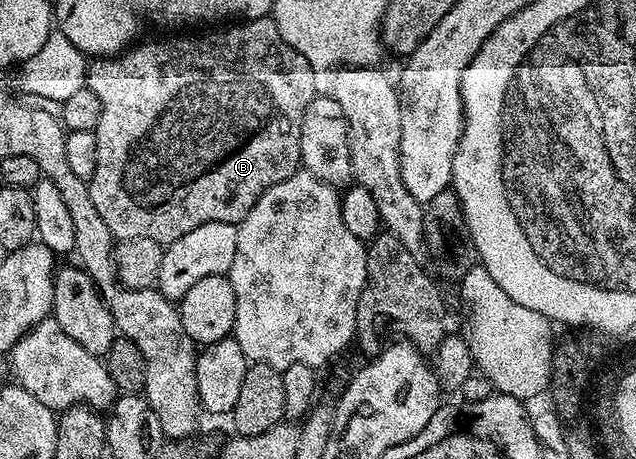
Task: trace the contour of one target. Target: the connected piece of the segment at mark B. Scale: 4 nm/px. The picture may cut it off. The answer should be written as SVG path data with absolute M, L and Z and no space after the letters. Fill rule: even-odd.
M273 16L255 17L231 25L234 25L231 29L222 29L219 33L206 33L203 37L174 37L178 35L170 35L167 41L146 41L143 45L135 44L133 47L127 48L117 55L100 57L91 60L89 64L87 64L85 88L93 91L96 99L100 101L100 123L96 123L96 127L94 128L94 134L96 135L96 171L90 176L88 184L90 194L92 195L92 203L96 203L96 211L100 211L100 219L104 219L104 223L108 223L108 231L112 231L112 235L118 241L156 239L156 243L160 243L165 247L171 245L176 239L180 239L180 235L188 235L188 231L196 231L196 227L200 227L204 223L228 223L229 225L237 225L239 221L245 219L248 211L252 211L252 207L262 198L264 191L276 187L276 183L280 183L284 179L291 177L292 174L298 172L302 164L300 153L301 124L304 123L305 109L312 103L316 96L316 90L314 90L316 70L306 56L291 47L284 39L284 35L280 35Z

